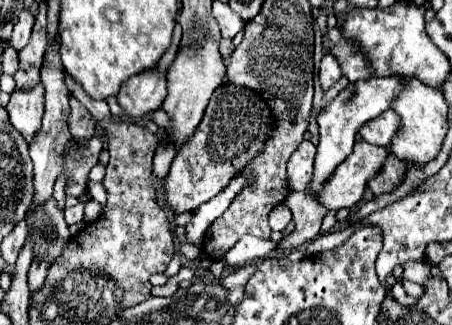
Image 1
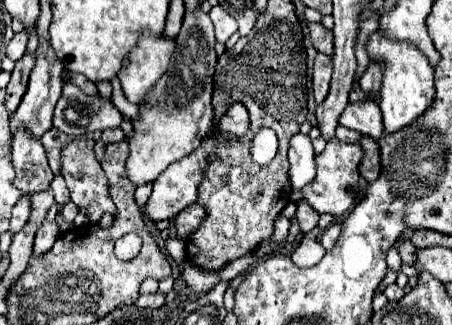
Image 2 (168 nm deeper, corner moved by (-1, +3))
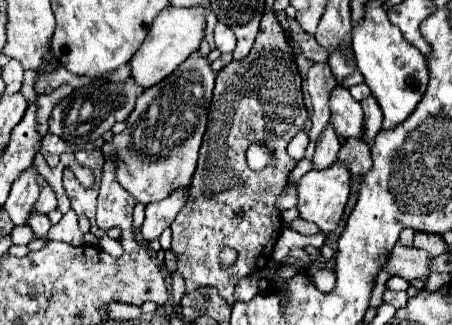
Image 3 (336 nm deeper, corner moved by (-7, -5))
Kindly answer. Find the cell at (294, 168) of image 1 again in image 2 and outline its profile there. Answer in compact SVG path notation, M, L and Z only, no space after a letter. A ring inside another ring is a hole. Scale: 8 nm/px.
M305 134L293 136L289 144L289 180L293 190L301 190L315 176L315 150L311 138Z

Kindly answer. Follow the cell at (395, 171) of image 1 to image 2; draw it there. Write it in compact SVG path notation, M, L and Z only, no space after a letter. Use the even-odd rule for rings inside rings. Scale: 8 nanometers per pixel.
M363 136L361 142L359 142L363 148L365 148L365 156L361 160L361 176L371 182L371 180L377 180L379 176L379 170L381 170L381 150L377 148L377 140L369 138L369 136Z

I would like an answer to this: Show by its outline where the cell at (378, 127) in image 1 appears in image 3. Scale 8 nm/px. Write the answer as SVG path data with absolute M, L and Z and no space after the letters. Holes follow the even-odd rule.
M335 86L329 96L331 124L341 138L359 138L363 134L361 104L349 94L347 88Z

